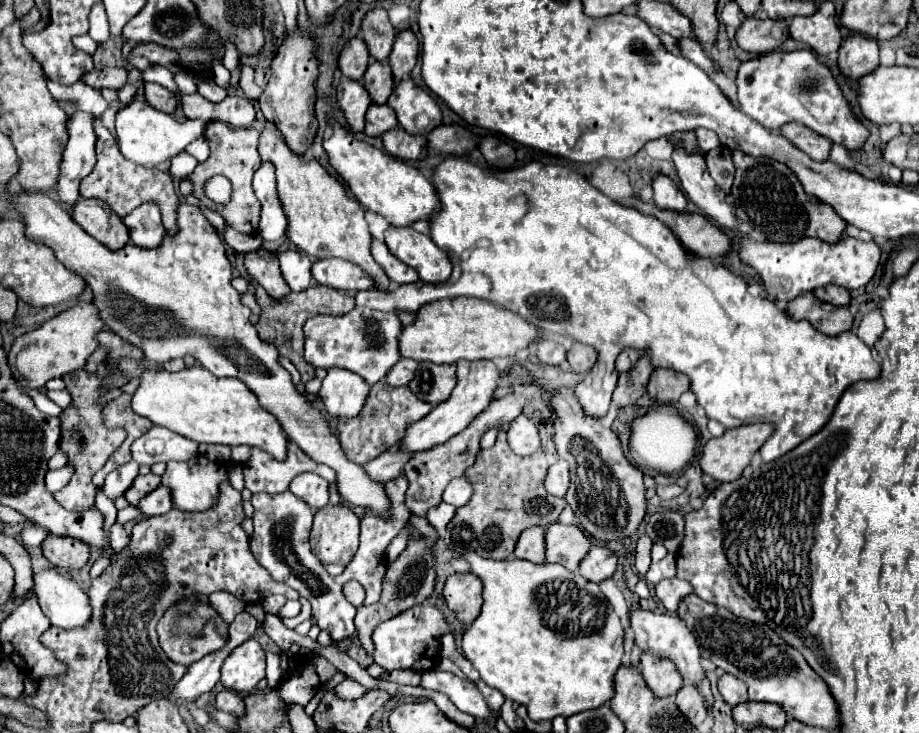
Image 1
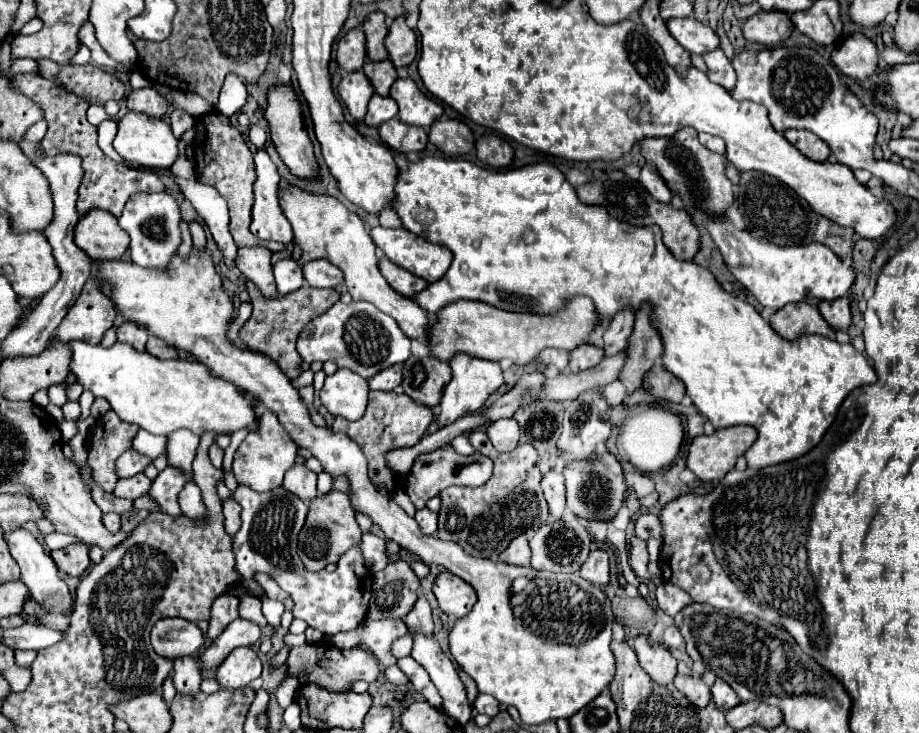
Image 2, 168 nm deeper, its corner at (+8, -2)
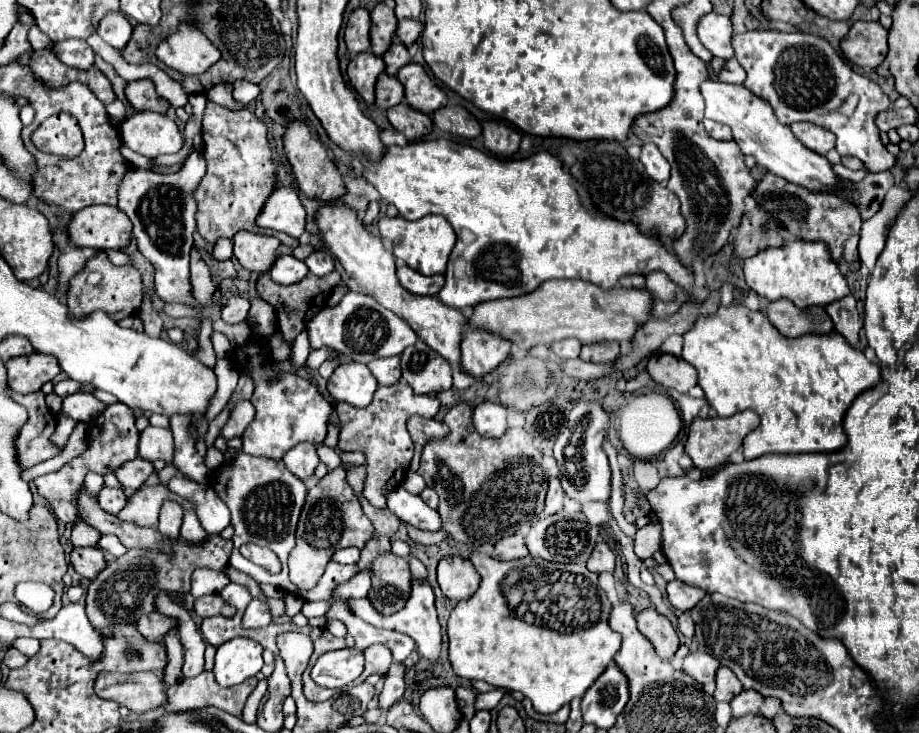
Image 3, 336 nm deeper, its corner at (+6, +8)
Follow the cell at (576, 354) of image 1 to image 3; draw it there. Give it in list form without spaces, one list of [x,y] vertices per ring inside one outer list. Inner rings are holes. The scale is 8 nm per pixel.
[[[594,342],[594,344],[586,344],[582,346],[580,358],[586,362],[594,362],[594,364],[606,364],[612,362],[616,356],[620,354],[620,344],[618,342]]]

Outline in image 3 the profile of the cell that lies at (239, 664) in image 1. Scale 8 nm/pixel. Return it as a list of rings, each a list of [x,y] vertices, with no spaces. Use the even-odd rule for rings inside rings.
[[[232,638],[218,646],[214,676],[220,686],[236,686],[264,666],[262,646],[252,638]]]

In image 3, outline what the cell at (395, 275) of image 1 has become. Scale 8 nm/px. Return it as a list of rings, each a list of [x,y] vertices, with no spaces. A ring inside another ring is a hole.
[[[398,264],[396,268],[396,276],[400,280],[400,284],[408,290],[408,292],[414,292],[414,294],[438,294],[438,290],[442,288],[442,282],[444,282],[444,276],[442,274],[434,274],[434,276],[424,276],[416,270],[412,270],[410,266],[406,264]]]

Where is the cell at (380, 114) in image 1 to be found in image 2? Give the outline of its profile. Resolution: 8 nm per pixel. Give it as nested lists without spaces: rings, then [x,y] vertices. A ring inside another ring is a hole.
[[[374,94],[368,104],[368,114],[364,118],[364,124],[378,128],[382,122],[394,118],[398,114],[398,104],[390,96]]]

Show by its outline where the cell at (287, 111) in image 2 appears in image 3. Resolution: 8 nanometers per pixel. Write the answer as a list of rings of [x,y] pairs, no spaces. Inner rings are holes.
[[[302,120],[290,122],[286,126],[286,132],[284,132],[282,140],[284,140],[284,154],[286,154],[286,158],[288,158],[290,166],[292,166],[292,174],[296,176],[298,186],[306,196],[320,198],[320,200],[328,202],[328,200],[340,198],[346,192],[336,164],[330,160],[326,148],[312,136],[310,128]]]

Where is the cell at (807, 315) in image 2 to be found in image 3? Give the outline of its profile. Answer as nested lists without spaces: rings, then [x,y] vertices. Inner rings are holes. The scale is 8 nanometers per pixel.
[[[776,300],[768,304],[768,318],[774,328],[788,338],[802,334],[828,334],[834,330],[834,324],[822,306],[796,308],[790,300]]]

